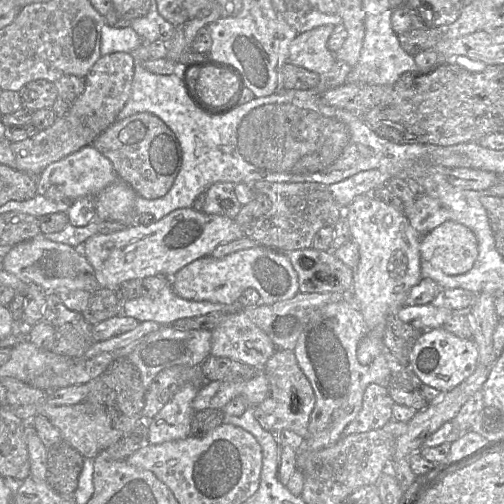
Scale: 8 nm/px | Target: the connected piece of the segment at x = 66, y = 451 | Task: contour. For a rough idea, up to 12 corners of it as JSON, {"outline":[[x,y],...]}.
{"outline":[[62,439],[48,448],[46,482],[73,496],[84,456]]}

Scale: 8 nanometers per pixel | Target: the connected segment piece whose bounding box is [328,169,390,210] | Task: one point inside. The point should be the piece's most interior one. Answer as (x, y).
(364, 182)

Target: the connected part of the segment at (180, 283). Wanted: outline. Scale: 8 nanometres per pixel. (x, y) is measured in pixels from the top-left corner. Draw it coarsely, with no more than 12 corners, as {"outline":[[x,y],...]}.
{"outline":[[261,245],[194,260],[172,276],[181,298],[260,304],[299,292],[286,254]]}

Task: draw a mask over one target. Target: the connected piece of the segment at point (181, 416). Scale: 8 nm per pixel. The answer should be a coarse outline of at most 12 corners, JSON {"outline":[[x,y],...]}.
{"outline":[[185,384],[149,419],[157,445],[191,435],[192,402],[201,386]]}

